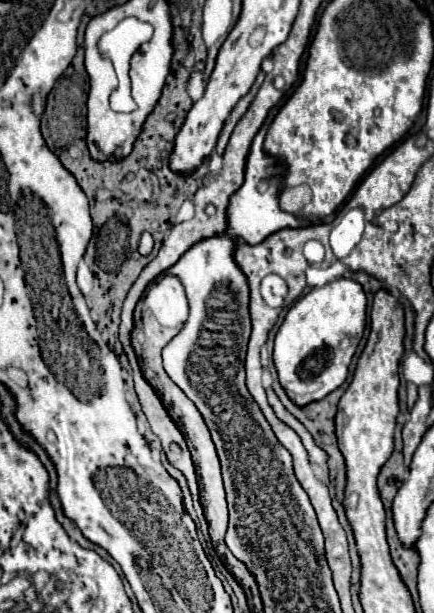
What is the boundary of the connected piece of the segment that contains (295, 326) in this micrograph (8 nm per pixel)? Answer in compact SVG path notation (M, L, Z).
M336 279L324 287L316 287L290 307L284 323L276 333L272 359L276 365L280 385L284 387L286 395L294 405L306 407L312 401L320 401L346 381L348 365L364 335L364 327L366 327L366 295L362 287L352 279Z

